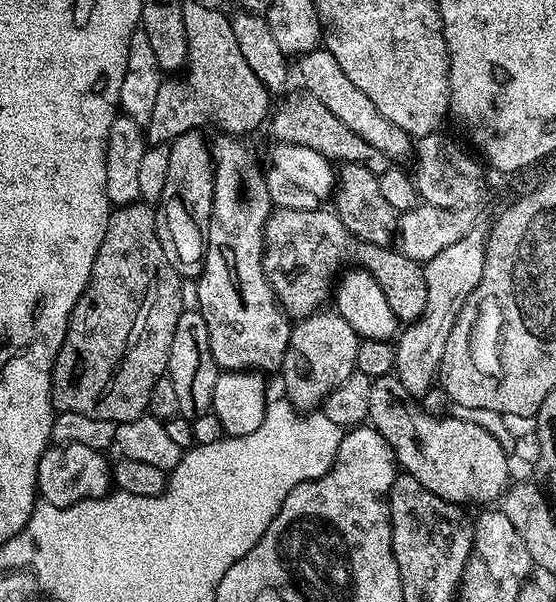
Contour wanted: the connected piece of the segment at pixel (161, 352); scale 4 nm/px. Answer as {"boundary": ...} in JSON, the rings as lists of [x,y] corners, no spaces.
{"boundary":[[[138,200],[116,207],[109,215],[103,244],[99,244],[95,264],[91,264],[87,288],[71,312],[65,339],[53,365],[51,392],[58,411],[79,412],[79,416],[95,416],[95,420],[114,424],[135,420],[148,411],[155,380],[166,377],[171,340],[183,309],[183,278],[160,246],[154,211],[150,203]]]}

